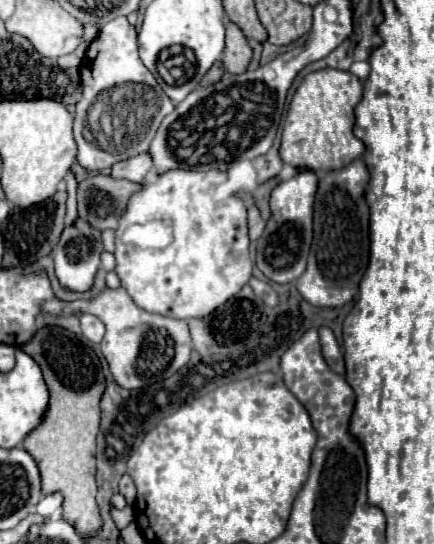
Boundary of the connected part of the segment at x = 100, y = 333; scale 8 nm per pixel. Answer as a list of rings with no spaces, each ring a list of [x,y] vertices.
[[[82,315],[80,317],[80,325],[82,325],[82,333],[86,339],[90,339],[92,343],[100,343],[104,337],[104,325],[98,317],[94,315]]]

